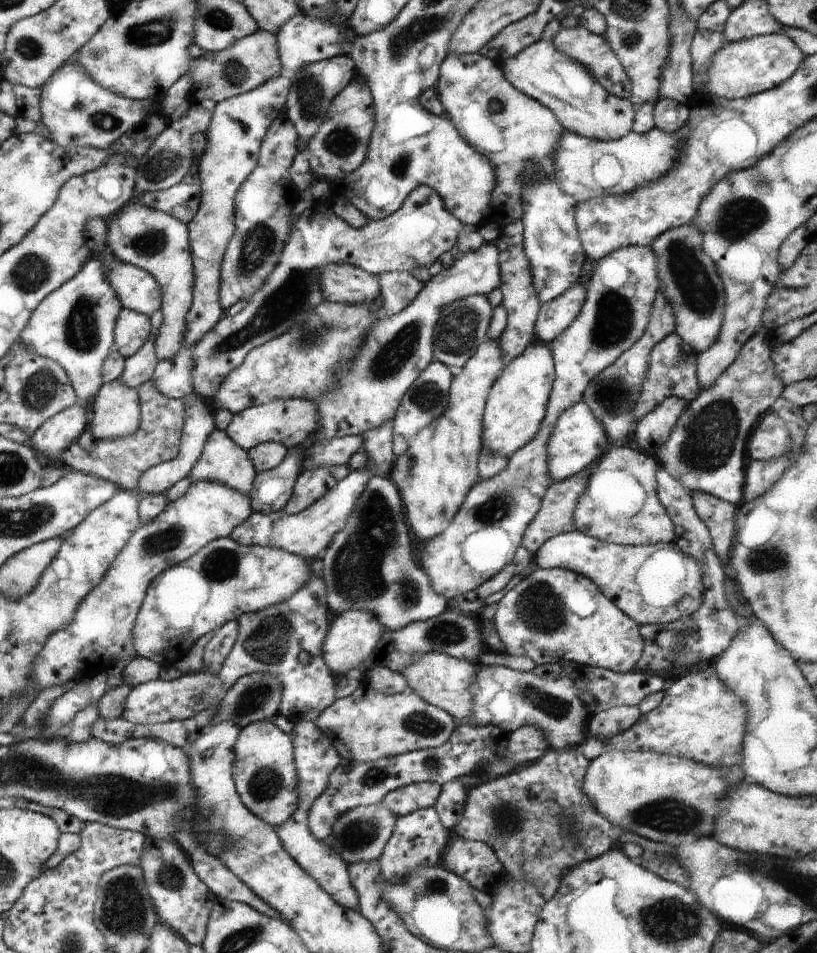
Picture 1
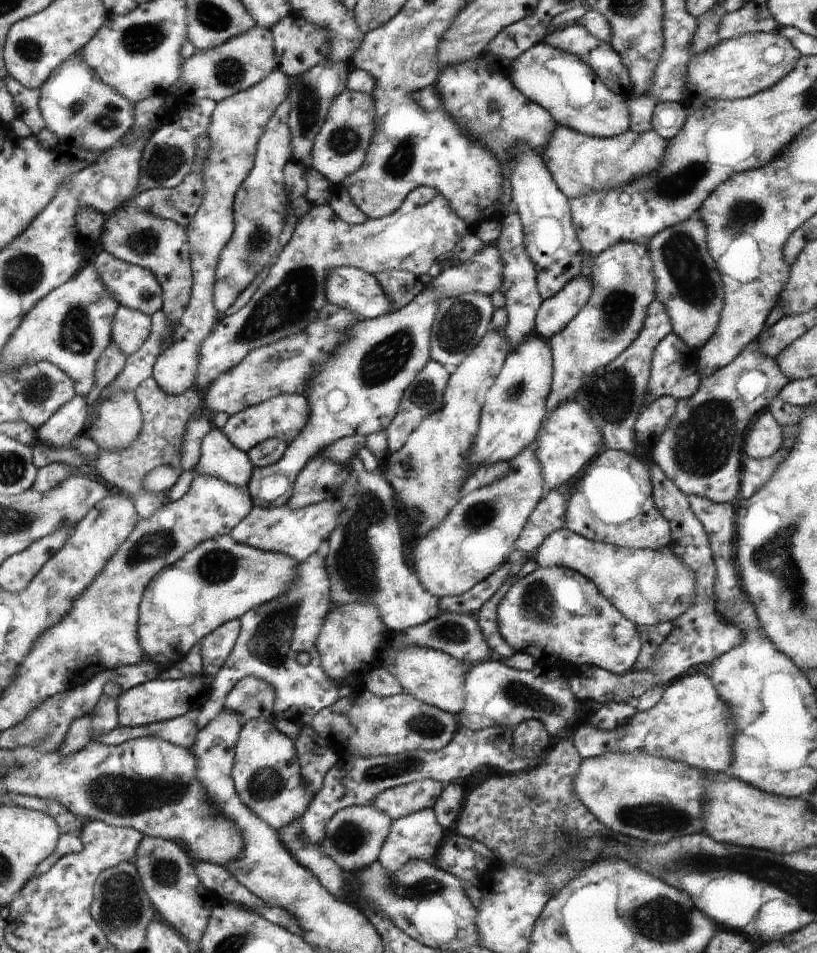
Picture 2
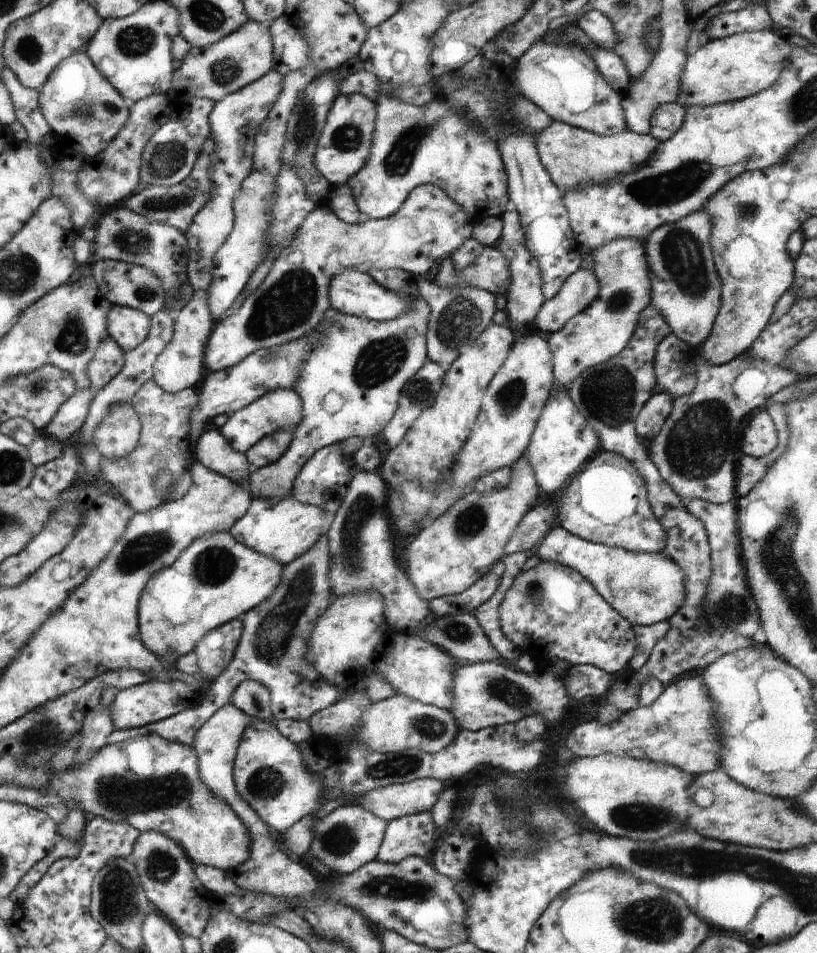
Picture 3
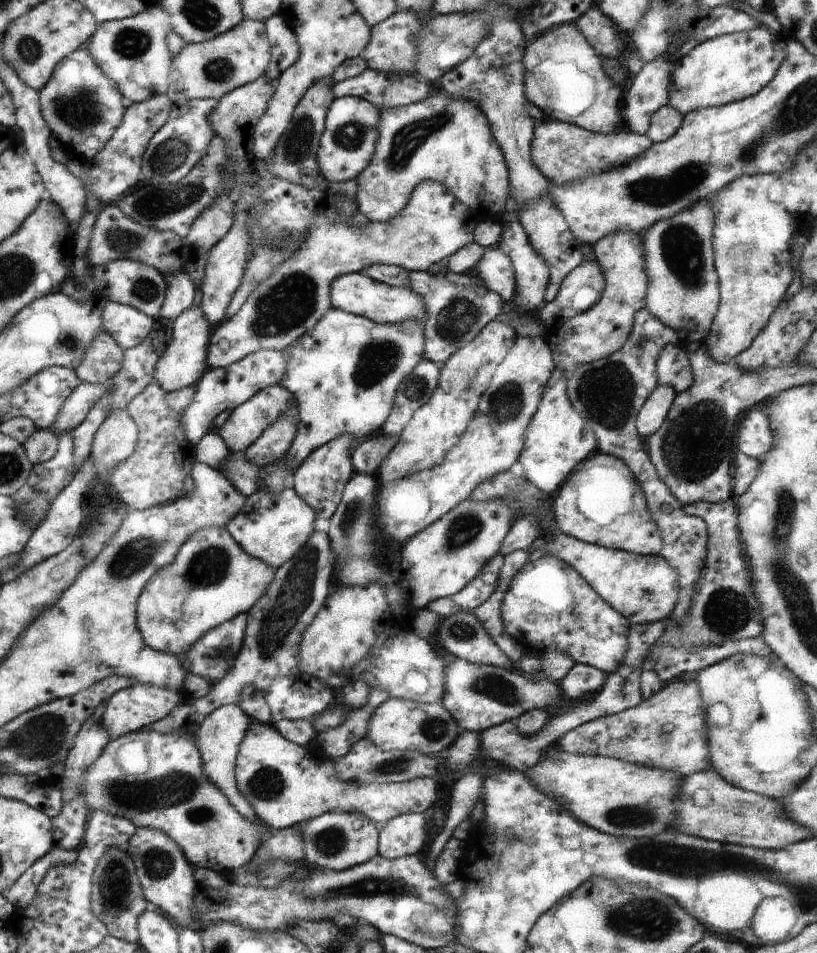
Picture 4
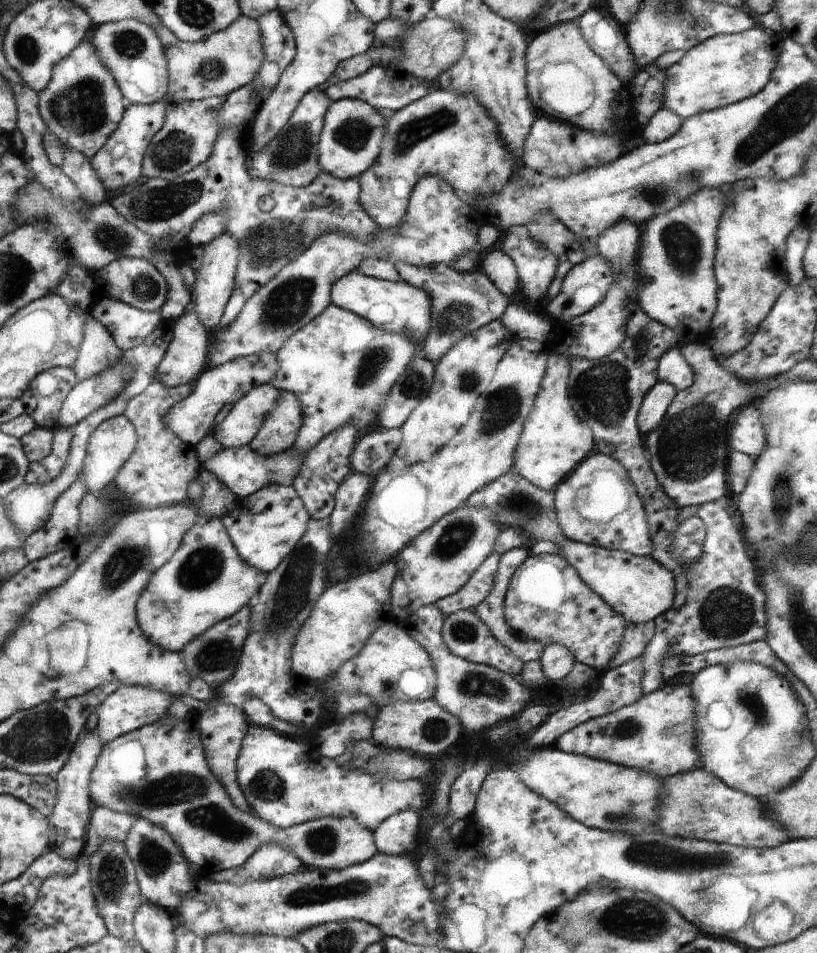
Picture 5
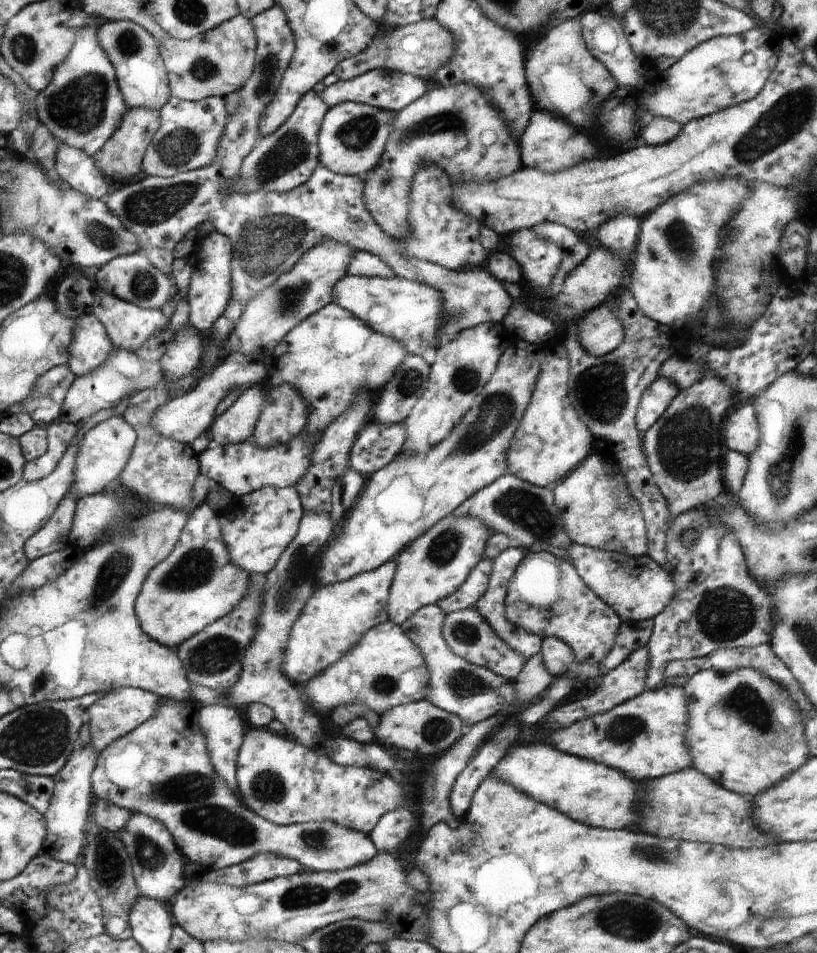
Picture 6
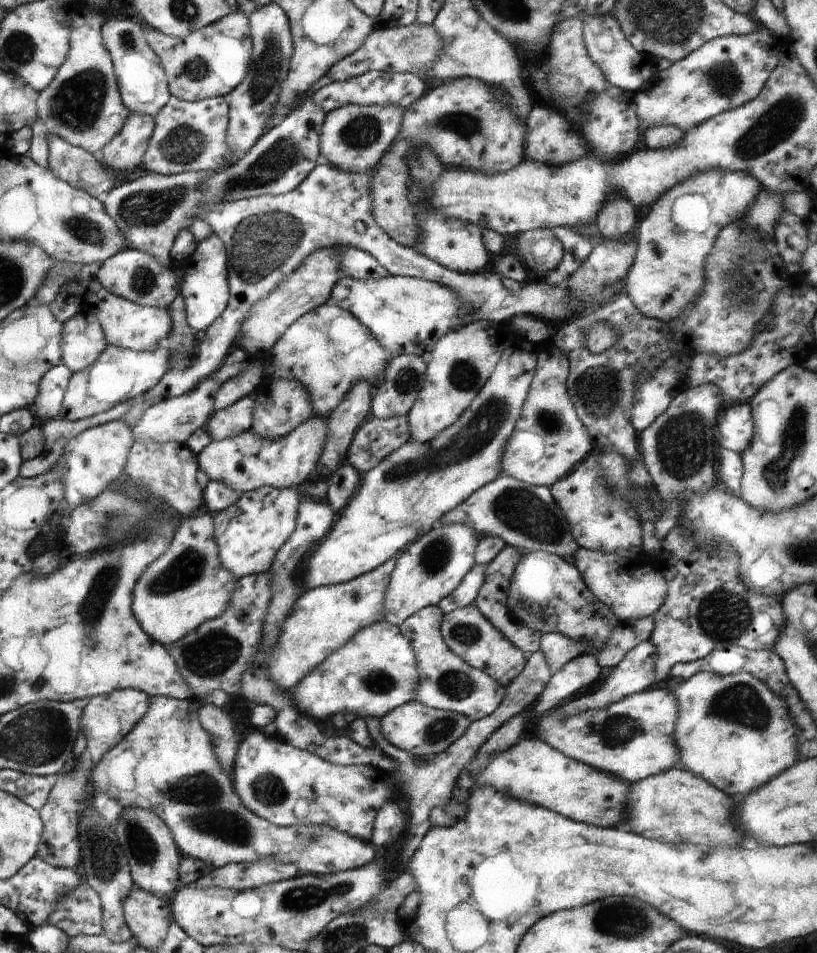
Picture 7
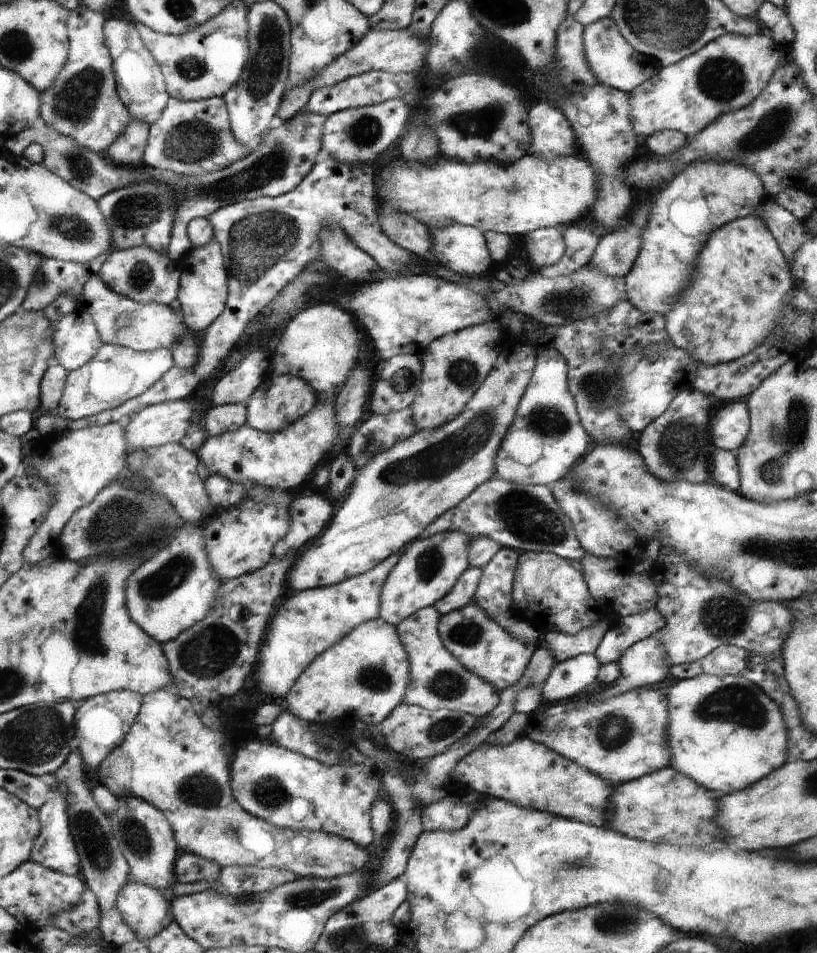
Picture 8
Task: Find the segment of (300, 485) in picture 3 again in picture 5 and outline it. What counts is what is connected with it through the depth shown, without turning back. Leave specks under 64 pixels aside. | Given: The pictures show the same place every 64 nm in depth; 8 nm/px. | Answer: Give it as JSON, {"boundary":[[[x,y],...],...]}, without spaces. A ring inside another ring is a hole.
{"boundary":[[[350,424],[342,429],[336,429],[310,452],[304,454],[303,469],[296,473],[290,484],[295,487],[299,497],[303,499],[304,506],[312,519],[328,518],[335,507],[335,494],[340,488],[346,475],[352,472],[350,455],[360,432]]]}

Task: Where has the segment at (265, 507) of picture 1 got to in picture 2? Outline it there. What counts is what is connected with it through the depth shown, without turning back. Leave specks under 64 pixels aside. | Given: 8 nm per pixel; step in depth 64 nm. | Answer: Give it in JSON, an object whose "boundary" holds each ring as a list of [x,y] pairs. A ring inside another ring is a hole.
{"boundary":[[[484,245],[481,251],[472,255],[467,261],[462,261],[462,264],[458,266],[450,263],[449,258],[443,259],[441,264],[441,273],[432,278],[430,284],[427,284],[425,289],[404,308],[395,309],[375,319],[359,320],[347,338],[341,341],[339,348],[329,355],[329,360],[313,375],[311,390],[304,395],[311,406],[309,424],[298,439],[288,444],[286,454],[280,461],[267,467],[255,467],[248,485],[251,498],[255,502],[266,508],[286,505],[294,492],[296,477],[305,468],[307,461],[320,454],[326,446],[344,437],[362,435],[366,438],[369,434],[385,430],[391,424],[396,413],[399,412],[404,393],[431,361],[431,334],[441,299],[456,298],[462,293],[480,293],[490,296],[503,288],[503,270],[506,264],[495,245]]]}

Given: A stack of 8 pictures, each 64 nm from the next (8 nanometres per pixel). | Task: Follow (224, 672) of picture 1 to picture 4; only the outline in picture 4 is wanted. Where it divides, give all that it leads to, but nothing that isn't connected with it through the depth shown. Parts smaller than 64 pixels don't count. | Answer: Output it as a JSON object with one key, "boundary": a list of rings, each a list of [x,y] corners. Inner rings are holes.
{"boundary":[[[315,530],[312,538],[296,556],[276,569],[272,586],[264,598],[248,612],[247,637],[232,670],[214,685],[208,696],[201,700],[190,698],[189,702],[180,705],[170,717],[153,725],[151,728],[154,731],[175,735],[197,733],[203,722],[216,710],[224,705],[238,705],[243,690],[252,685],[265,694],[274,728],[286,740],[307,748],[307,744],[317,735],[311,724],[313,718],[335,702],[339,694],[339,691],[332,690],[327,683],[302,670],[299,657],[303,632],[330,597],[330,541],[328,533]]]}

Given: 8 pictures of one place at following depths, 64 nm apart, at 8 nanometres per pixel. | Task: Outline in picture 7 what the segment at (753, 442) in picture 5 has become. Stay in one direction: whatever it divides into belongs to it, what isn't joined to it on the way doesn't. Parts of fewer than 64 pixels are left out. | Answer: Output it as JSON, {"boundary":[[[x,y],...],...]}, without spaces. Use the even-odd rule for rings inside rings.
{"boundary":[[[730,403],[719,418],[721,445],[741,455],[752,446],[755,436],[751,406],[748,403]]]}

